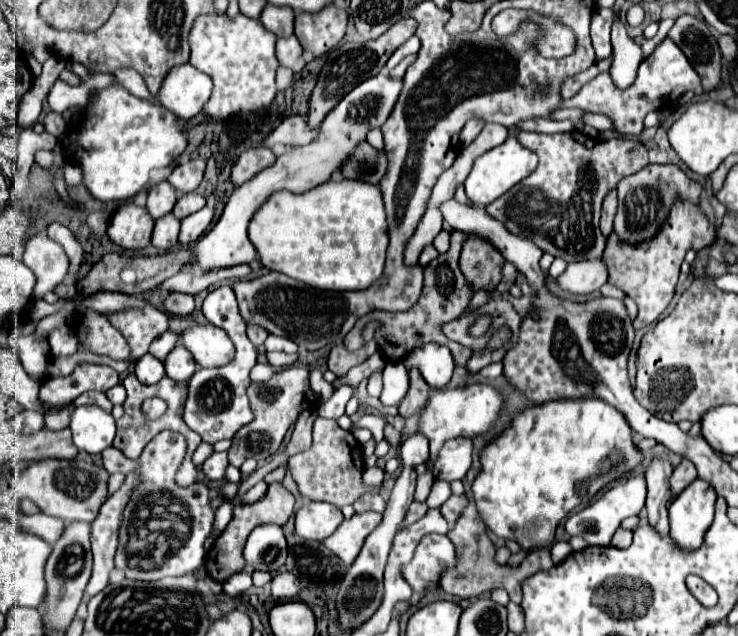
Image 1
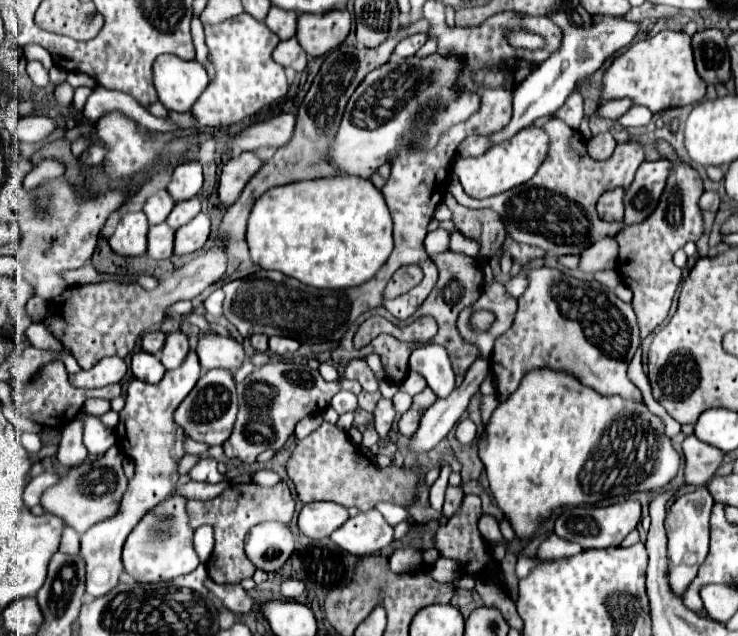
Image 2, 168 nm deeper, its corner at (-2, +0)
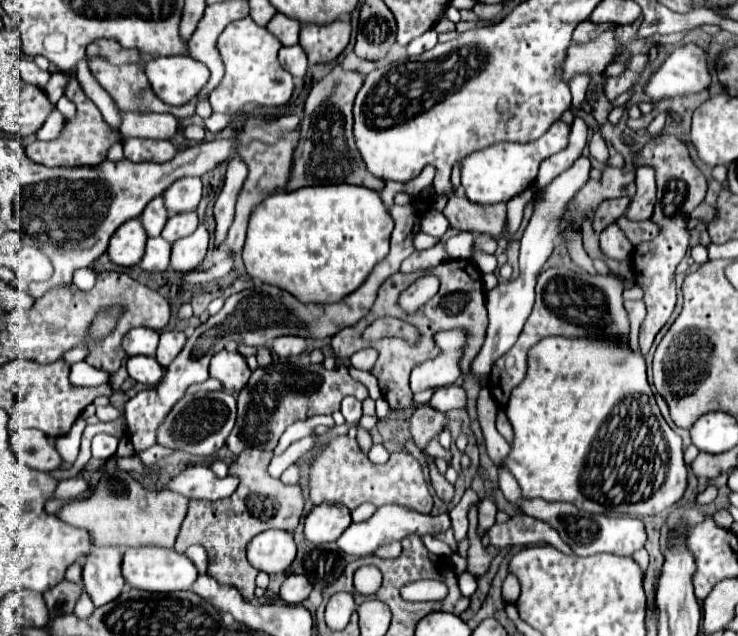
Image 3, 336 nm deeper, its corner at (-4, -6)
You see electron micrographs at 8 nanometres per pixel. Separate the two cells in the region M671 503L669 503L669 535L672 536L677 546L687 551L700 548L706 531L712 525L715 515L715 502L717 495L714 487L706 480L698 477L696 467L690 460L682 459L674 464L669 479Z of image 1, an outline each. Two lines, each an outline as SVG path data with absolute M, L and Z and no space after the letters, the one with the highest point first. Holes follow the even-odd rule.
M685 459L676 462L669 479L671 499L676 498L678 494L682 493L684 488L687 488L696 477L698 477L698 474L693 462Z
M696 477L669 503L669 535L677 546L687 551L700 548L712 525L717 495L706 480Z

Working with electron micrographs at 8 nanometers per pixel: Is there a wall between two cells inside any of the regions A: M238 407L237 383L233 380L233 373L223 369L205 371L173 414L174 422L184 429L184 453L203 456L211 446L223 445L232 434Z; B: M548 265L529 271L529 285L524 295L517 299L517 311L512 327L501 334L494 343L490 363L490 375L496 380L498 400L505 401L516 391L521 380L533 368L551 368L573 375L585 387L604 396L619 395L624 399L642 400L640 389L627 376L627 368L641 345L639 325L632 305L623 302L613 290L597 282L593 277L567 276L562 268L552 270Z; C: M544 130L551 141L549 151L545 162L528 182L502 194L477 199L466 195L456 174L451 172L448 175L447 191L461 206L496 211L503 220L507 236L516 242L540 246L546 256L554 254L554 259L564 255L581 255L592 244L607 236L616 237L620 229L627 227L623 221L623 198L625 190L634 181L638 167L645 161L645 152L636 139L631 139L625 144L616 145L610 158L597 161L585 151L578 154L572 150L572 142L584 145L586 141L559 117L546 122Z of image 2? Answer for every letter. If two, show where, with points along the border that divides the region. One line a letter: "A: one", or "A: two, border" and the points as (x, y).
A: two, border (185, 437), (187, 435), (194, 440), (206, 443), (210, 447)
B: one
C: two, border (624, 190), (620, 186), (608, 189), (595, 203), (596, 212), (602, 219), (623, 221)

